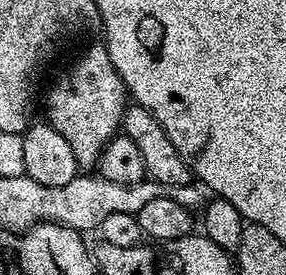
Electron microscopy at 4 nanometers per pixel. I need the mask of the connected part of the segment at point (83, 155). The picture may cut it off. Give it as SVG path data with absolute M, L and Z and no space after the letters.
M106 45L91 46L71 66L68 74L63 74L51 86L47 94L47 125L57 128L69 144L73 144L73 156L77 156L77 164L80 168L94 167L99 161L103 146L110 138L120 133L123 125L123 111L129 105L129 95L124 86L117 68L113 68L113 60L109 60L109 52Z

